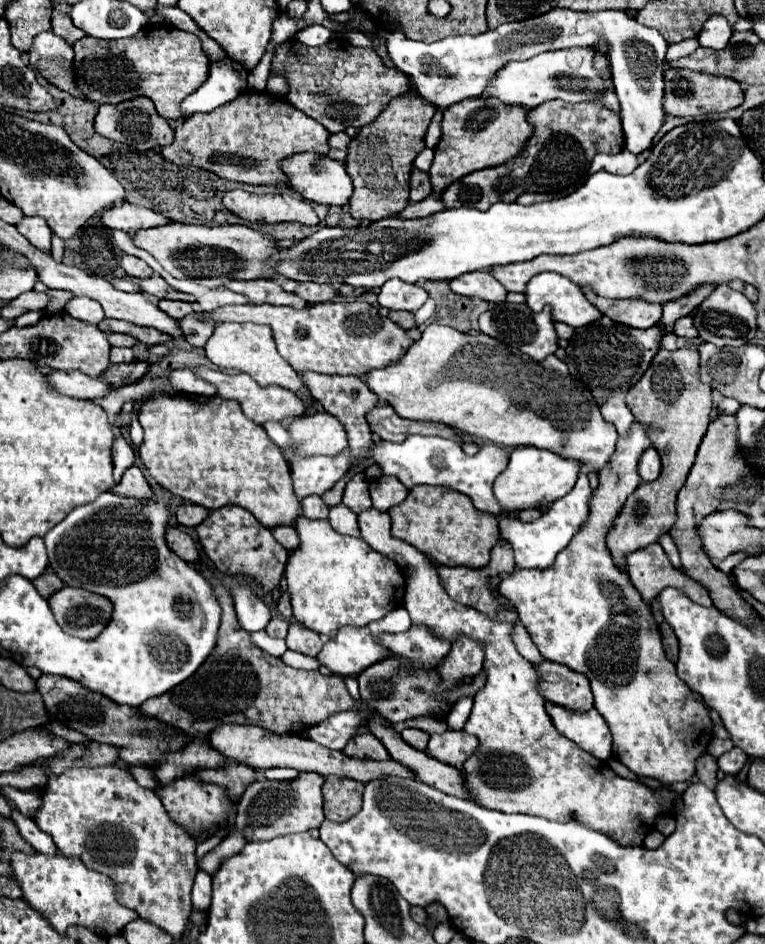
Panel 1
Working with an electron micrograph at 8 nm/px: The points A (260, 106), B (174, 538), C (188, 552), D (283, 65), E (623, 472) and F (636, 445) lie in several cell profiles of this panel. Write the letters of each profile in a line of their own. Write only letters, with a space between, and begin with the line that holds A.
A
B C
D
E F

